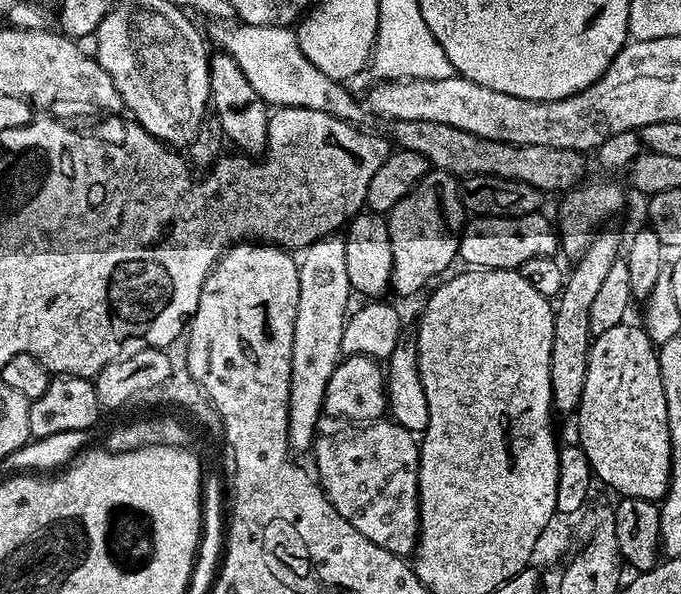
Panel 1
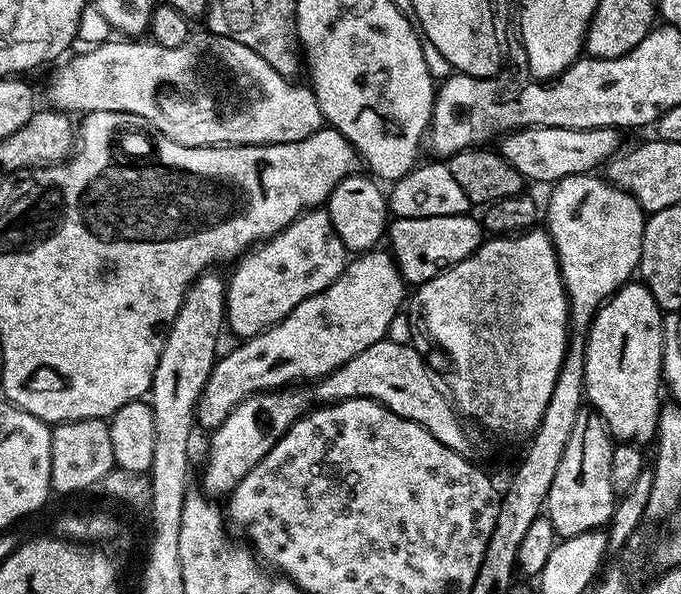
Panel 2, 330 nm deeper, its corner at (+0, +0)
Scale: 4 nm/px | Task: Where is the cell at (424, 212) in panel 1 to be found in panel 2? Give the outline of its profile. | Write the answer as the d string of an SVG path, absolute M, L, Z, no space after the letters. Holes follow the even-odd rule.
M369 250L349 259L340 277L329 288L294 306L294 310L284 320L264 329L257 336L247 337L243 342L237 343L240 345L233 352L228 352L225 356L223 353L212 367L210 378L196 406L199 427L202 426L205 430L216 428L247 396L252 396L255 392L284 390L301 382L315 382L338 366L350 362L354 354L362 354L366 346L374 346L374 342L385 339L390 322L405 307L406 281L392 259L391 251L380 251Z

